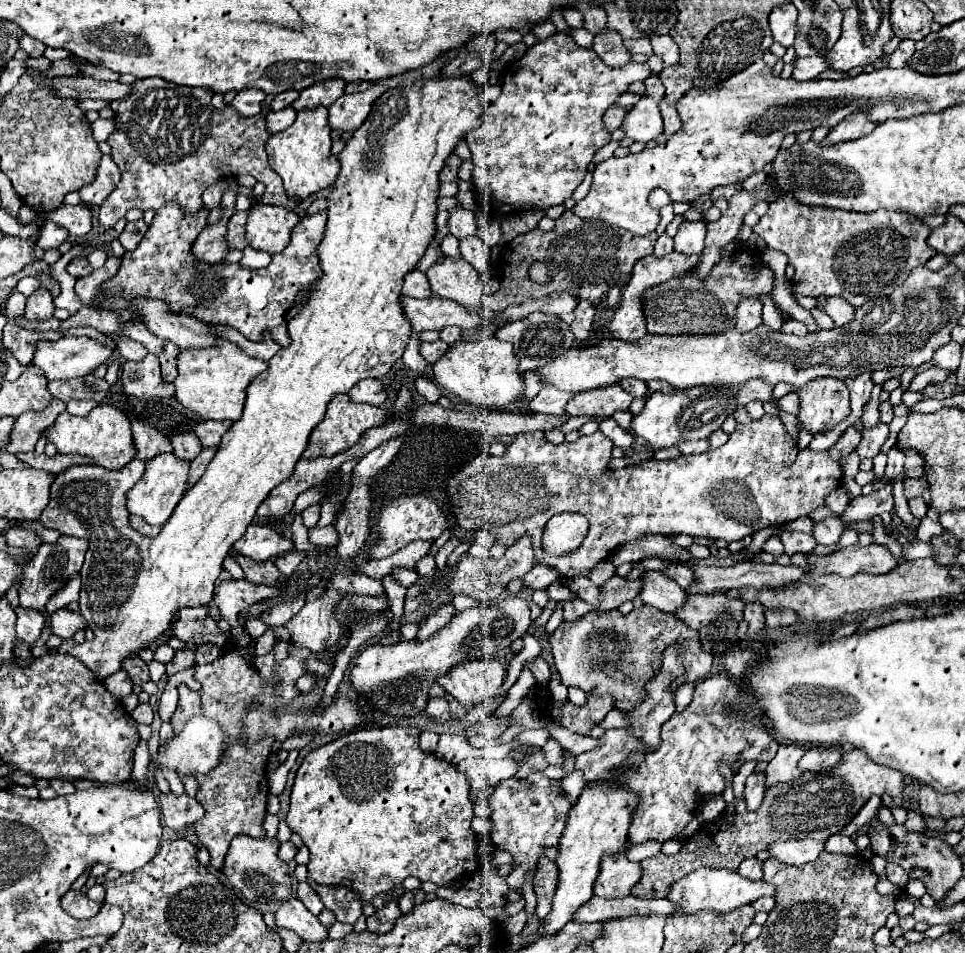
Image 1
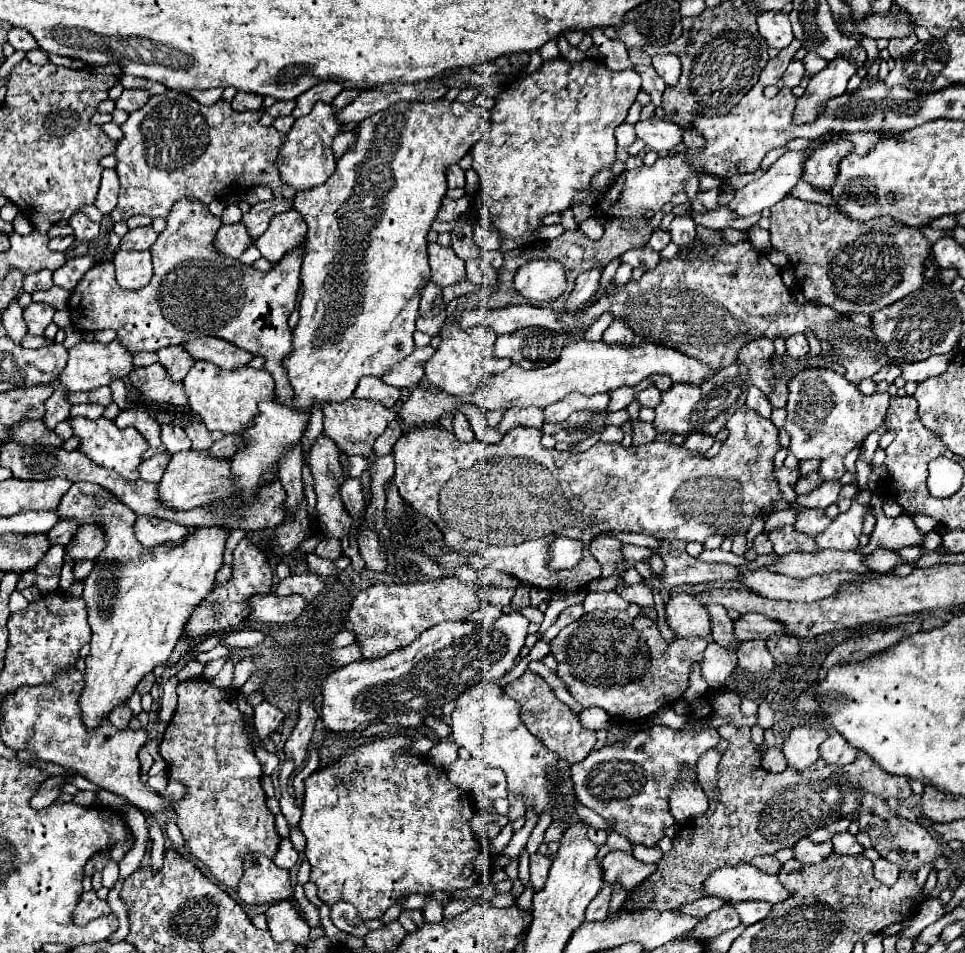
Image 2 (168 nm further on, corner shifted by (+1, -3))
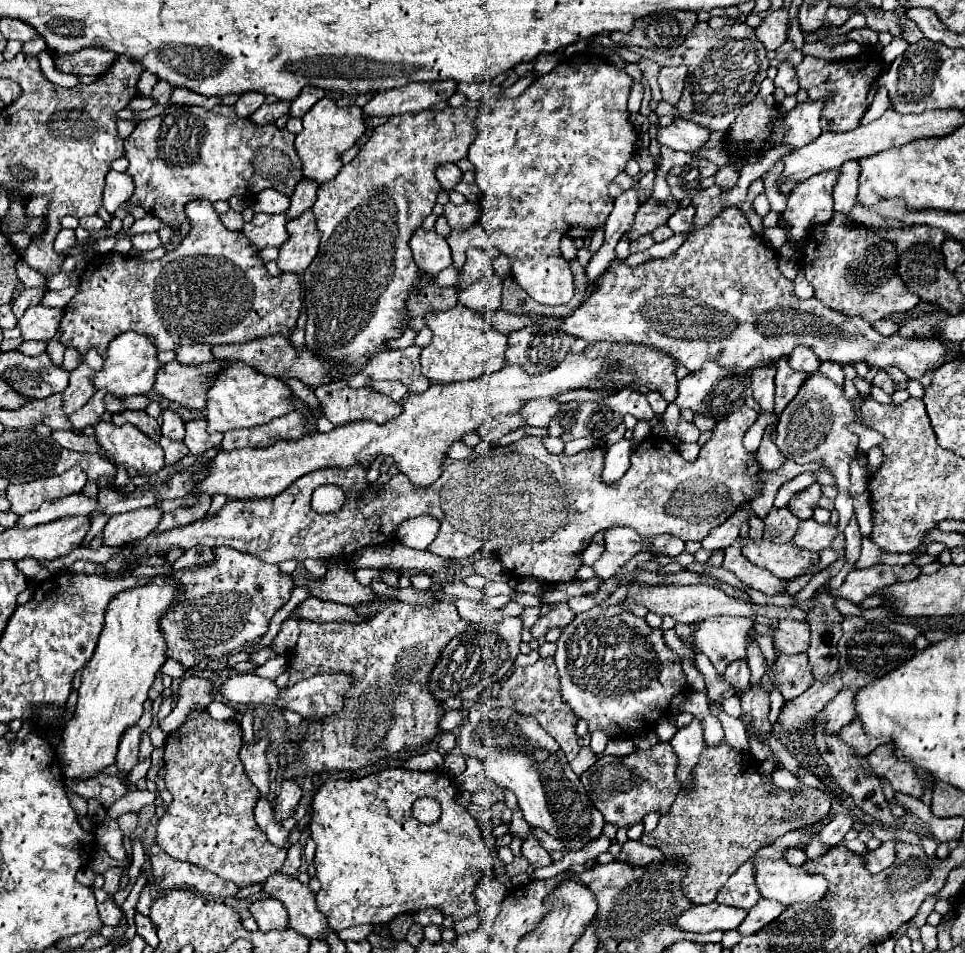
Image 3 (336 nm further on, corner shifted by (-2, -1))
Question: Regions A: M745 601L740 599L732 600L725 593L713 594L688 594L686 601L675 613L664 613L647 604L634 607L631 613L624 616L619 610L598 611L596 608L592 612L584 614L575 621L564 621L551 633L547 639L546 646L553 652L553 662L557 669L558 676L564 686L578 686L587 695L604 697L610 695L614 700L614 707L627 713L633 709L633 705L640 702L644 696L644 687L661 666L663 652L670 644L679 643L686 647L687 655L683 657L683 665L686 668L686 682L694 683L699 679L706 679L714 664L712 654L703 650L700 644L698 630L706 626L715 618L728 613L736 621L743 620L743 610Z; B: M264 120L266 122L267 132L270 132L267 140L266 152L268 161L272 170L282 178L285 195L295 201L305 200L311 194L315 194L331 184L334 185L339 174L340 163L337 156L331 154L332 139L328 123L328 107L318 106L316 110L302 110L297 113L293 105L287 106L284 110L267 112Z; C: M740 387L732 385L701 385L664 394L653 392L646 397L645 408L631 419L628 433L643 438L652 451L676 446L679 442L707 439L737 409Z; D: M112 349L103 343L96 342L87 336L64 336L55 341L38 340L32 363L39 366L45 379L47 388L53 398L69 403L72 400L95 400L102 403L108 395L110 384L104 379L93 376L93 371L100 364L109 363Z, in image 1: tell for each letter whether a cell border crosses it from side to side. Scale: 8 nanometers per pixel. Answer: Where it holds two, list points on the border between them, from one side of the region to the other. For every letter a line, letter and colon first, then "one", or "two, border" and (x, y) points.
A: two, border (674, 613), (688, 627), (694, 628), (697, 631)
B: two, border (298, 113), (287, 127), (276, 131), (272, 135)
C: one
D: two, border (91, 374), (88, 373), (65, 380), (48, 381)

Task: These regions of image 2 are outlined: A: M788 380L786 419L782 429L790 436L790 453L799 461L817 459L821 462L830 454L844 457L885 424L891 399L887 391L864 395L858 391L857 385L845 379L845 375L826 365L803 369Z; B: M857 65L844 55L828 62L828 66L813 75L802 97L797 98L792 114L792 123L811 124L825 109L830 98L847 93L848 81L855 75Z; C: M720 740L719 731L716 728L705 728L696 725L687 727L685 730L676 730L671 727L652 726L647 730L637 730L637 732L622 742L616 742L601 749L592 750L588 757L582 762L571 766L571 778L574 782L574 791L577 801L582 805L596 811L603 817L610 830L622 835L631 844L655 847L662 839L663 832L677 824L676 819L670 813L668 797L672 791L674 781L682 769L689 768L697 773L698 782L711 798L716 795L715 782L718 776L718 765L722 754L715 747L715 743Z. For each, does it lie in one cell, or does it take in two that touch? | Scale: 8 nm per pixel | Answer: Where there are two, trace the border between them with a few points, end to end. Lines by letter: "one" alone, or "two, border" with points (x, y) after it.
A: one
B: one
C: two, border (714, 745), (697, 759), (695, 769)

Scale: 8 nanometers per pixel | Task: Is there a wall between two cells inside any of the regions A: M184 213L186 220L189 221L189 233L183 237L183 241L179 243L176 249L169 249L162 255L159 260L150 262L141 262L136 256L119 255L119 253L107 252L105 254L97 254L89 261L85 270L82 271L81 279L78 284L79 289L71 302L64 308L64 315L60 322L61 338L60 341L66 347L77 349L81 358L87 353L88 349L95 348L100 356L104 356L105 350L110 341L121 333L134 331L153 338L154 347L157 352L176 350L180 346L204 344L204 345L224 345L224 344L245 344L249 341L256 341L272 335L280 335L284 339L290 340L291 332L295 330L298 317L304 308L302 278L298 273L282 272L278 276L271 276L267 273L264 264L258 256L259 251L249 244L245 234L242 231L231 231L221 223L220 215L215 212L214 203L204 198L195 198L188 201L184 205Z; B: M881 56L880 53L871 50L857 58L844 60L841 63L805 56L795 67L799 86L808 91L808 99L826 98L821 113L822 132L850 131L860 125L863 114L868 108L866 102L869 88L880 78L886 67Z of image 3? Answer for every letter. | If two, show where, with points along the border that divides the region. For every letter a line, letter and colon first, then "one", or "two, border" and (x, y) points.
A: one
B: one

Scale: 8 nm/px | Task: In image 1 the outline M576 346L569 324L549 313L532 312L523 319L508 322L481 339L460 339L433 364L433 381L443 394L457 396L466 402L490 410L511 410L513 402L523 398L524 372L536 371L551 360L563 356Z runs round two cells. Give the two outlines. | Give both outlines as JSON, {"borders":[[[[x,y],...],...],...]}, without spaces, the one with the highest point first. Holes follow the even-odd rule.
{"borders":[[[[532,312],[523,319],[499,326],[494,332],[494,338],[511,342],[515,357],[519,360],[520,373],[536,371],[576,346],[570,325],[563,322],[559,316],[543,312]]],[[[494,333],[481,339],[460,339],[449,347],[449,351],[433,364],[433,381],[443,394],[457,396],[466,402],[490,410],[511,410],[513,402],[519,404],[523,398],[525,382],[519,370],[511,342],[494,338]]]]}

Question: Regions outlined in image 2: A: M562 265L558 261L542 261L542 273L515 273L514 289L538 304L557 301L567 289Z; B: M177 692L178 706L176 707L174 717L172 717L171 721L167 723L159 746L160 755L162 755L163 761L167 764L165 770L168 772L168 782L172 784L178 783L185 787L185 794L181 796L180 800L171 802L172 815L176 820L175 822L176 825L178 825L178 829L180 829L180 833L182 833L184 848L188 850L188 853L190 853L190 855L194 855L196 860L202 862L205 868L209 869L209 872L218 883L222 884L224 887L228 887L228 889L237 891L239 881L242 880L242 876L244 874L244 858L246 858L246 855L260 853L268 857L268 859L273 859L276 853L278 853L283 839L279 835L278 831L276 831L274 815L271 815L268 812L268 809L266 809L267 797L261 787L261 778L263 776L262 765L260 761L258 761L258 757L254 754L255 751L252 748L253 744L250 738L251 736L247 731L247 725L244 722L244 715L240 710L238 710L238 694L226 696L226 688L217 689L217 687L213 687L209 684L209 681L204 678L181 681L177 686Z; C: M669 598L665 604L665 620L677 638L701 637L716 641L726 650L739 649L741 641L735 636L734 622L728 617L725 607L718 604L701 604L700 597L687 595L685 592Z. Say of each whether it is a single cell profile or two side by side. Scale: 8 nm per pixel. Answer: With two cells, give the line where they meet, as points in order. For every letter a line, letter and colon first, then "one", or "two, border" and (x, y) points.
A: one
B: one
C: two, border (705, 604), (704, 606), (711, 624), (710, 638)

